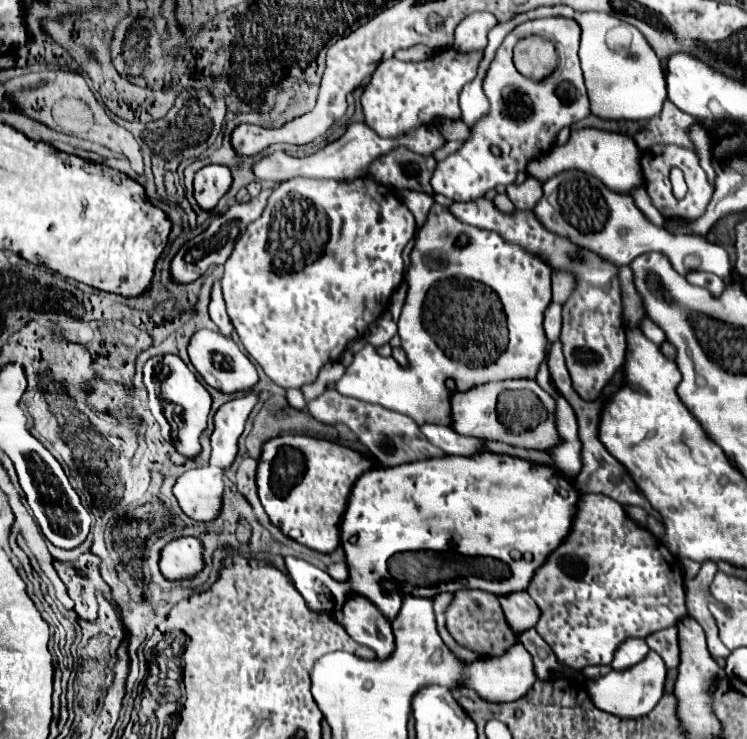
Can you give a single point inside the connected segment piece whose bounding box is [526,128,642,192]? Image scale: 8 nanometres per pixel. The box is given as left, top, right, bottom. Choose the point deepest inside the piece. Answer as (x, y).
(613, 158)

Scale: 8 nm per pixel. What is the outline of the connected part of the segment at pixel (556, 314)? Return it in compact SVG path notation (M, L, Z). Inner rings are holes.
M552 300L552 304L548 306L548 310L544 312L544 330L548 334L548 348L552 348L552 344L558 340L560 336L560 328L562 328L562 304L556 304Z

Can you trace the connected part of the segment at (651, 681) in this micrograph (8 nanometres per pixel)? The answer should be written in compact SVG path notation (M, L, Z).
M650 651L642 662L626 668L626 670L612 670L598 680L586 680L584 688L596 708L604 710L606 714L614 714L618 718L640 718L646 716L660 700L660 692L664 690L664 662L654 651Z

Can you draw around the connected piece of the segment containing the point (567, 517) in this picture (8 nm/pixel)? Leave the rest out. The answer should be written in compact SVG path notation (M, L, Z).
M480 452L472 458L444 456L392 468L372 468L354 484L340 520L340 544L346 554L346 564L350 572L348 580L320 582L320 592L304 596L304 600L312 610L320 614L340 610L348 594L366 596L378 606L380 568L386 568L386 560L392 554L408 550L408 542L426 544L426 548L420 550L456 550L456 554L464 554L464 558L484 558L484 554L500 558L500 562L508 562L508 566L512 566L512 578L508 578L508 582L484 582L484 578L468 578L464 586L476 586L492 594L526 590L536 568L540 568L546 556L566 538L576 512L576 502L580 498L572 482L562 480L558 488L554 488L550 484L550 478L552 468L548 466L522 462L520 458L500 456L494 452Z

